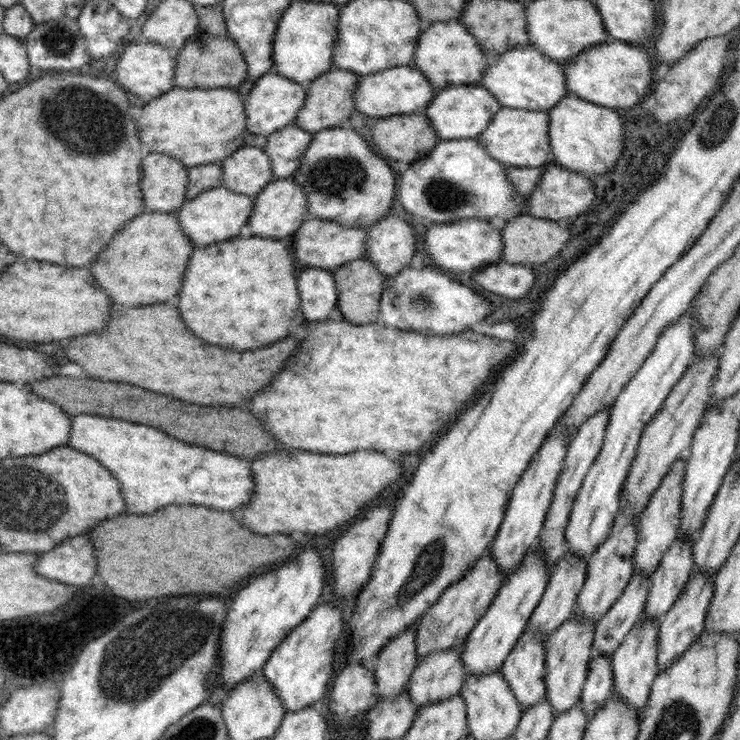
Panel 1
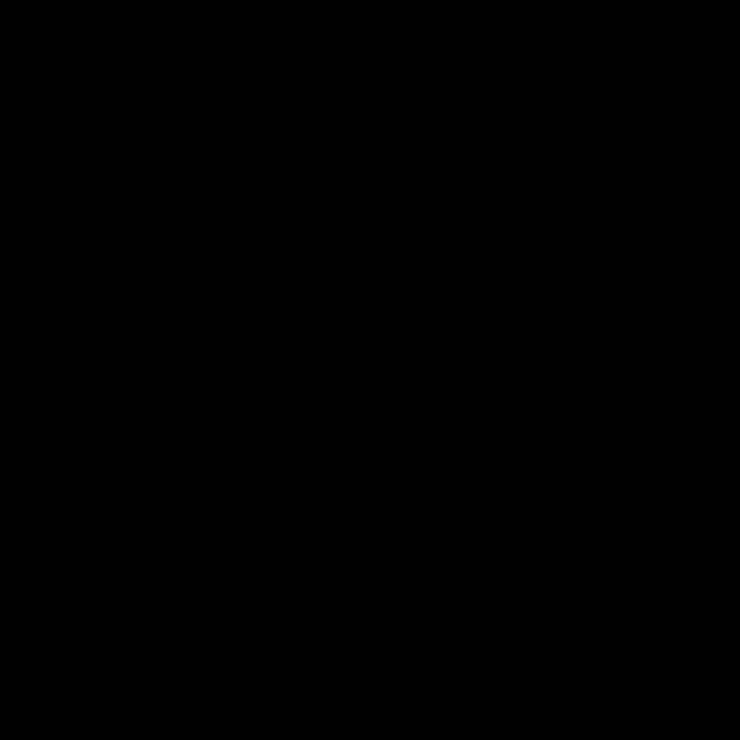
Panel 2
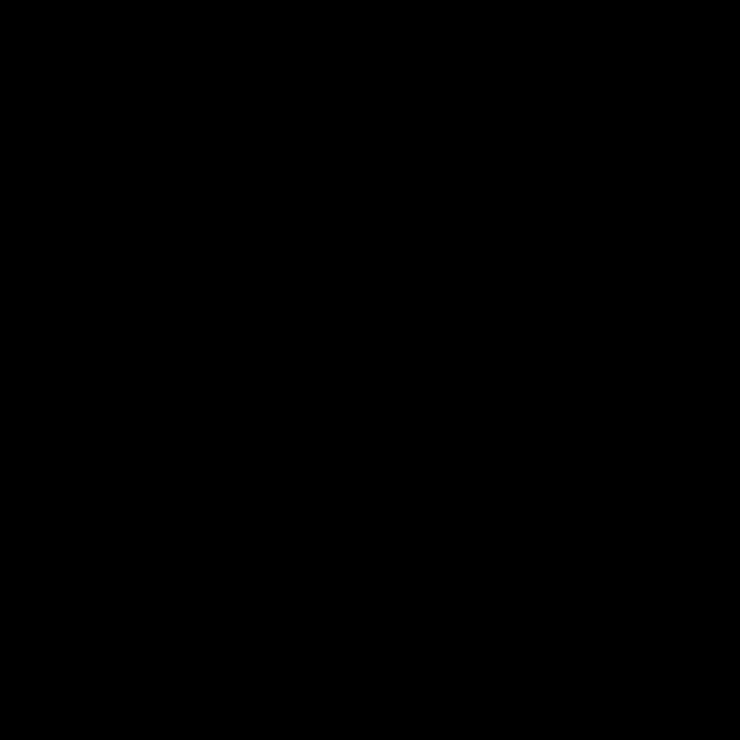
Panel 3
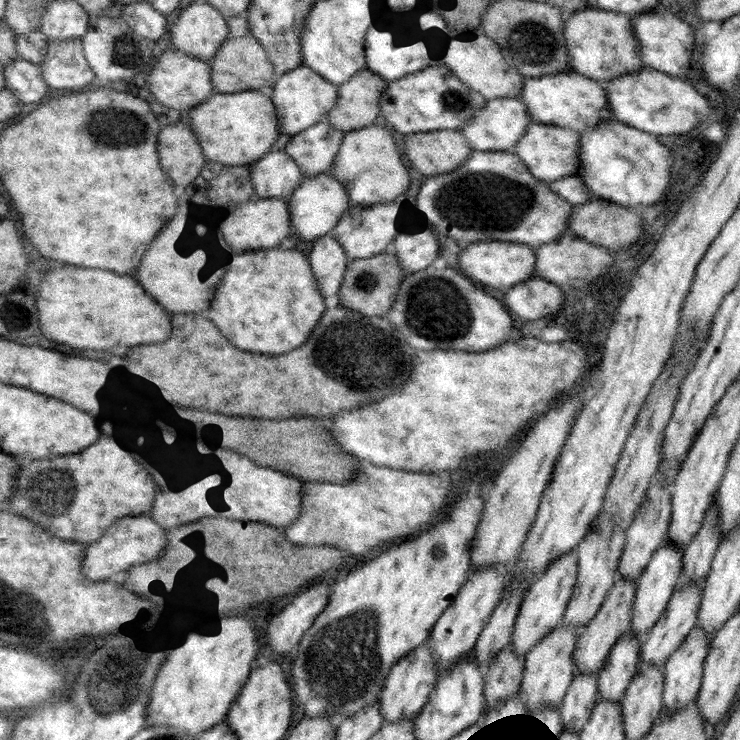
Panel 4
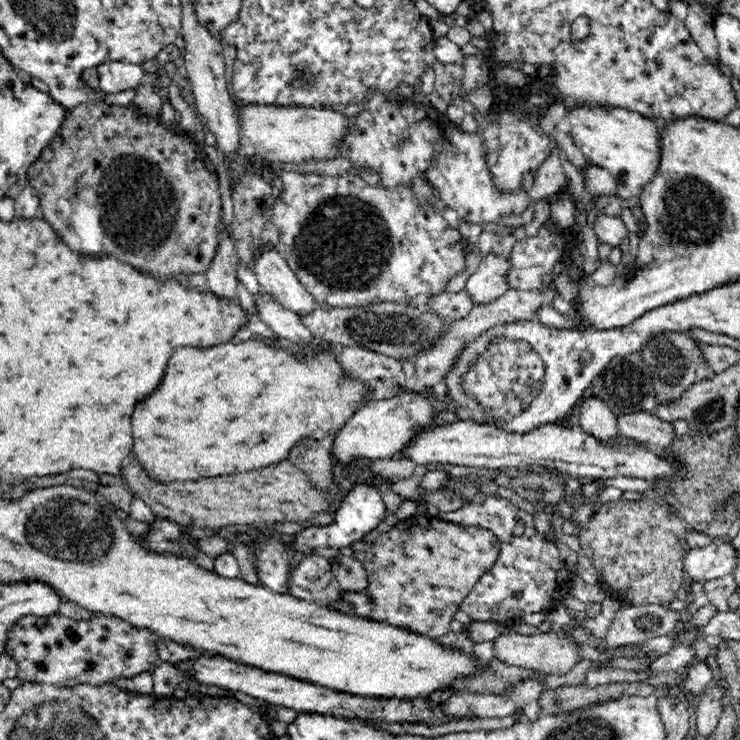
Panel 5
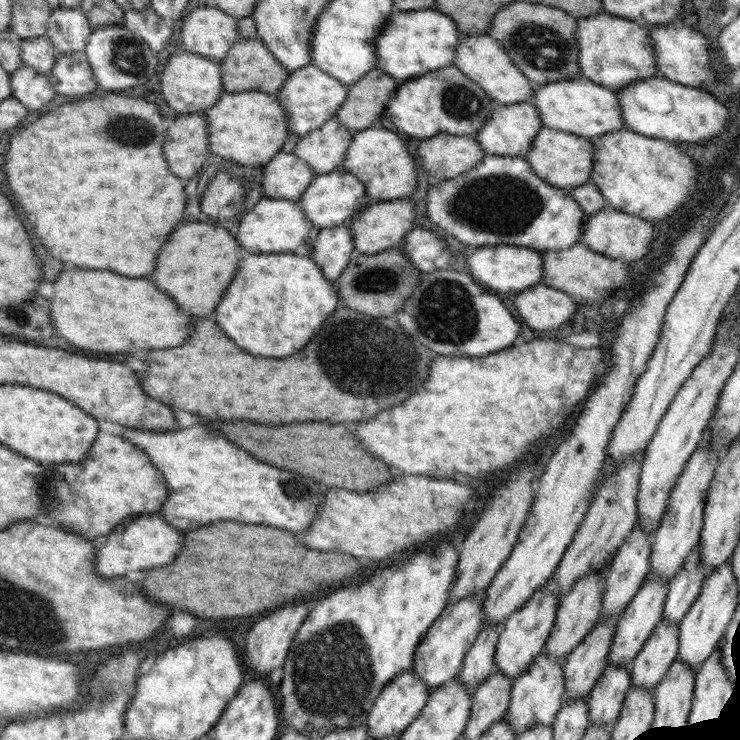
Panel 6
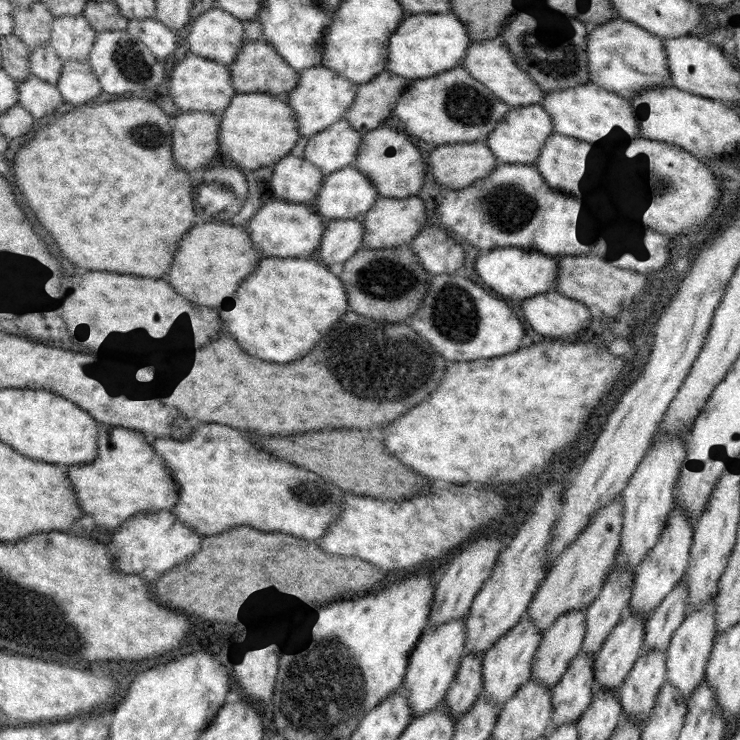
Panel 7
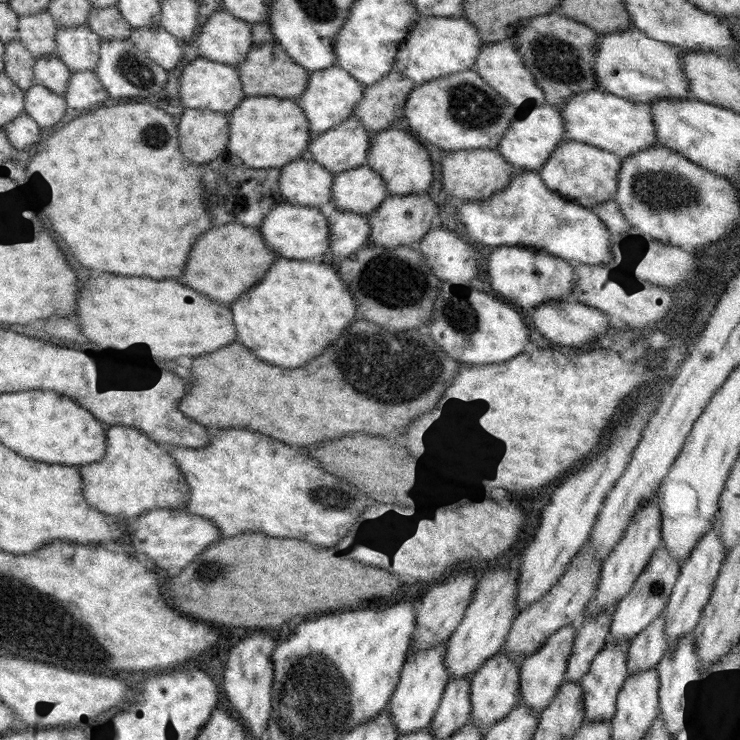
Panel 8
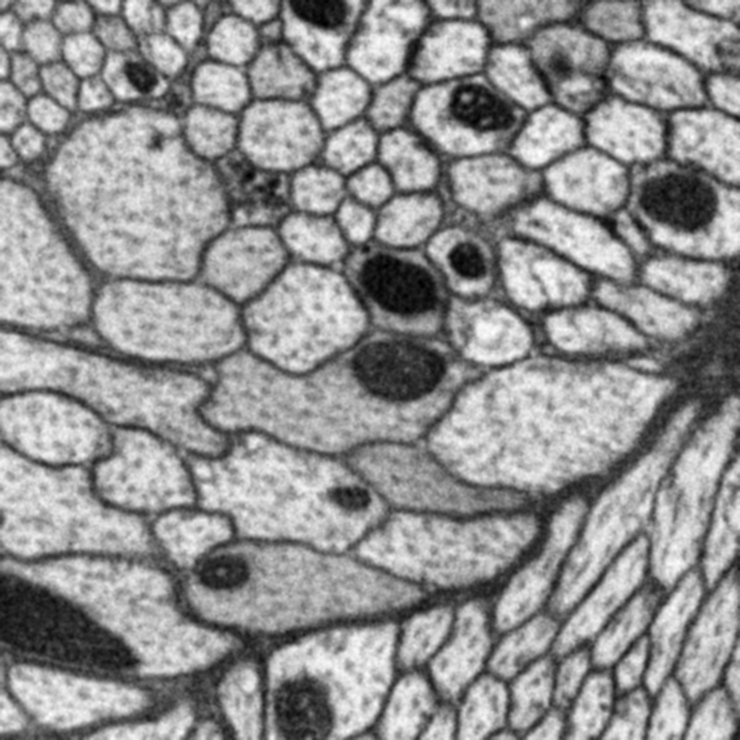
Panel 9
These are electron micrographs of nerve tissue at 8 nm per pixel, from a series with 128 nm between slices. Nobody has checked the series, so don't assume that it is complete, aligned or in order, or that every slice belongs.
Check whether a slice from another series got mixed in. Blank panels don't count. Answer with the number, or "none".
5

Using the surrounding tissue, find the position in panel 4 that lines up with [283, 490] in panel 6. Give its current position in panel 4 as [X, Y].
[283, 490]

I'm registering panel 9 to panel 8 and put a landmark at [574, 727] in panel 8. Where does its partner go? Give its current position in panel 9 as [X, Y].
[574, 727]

